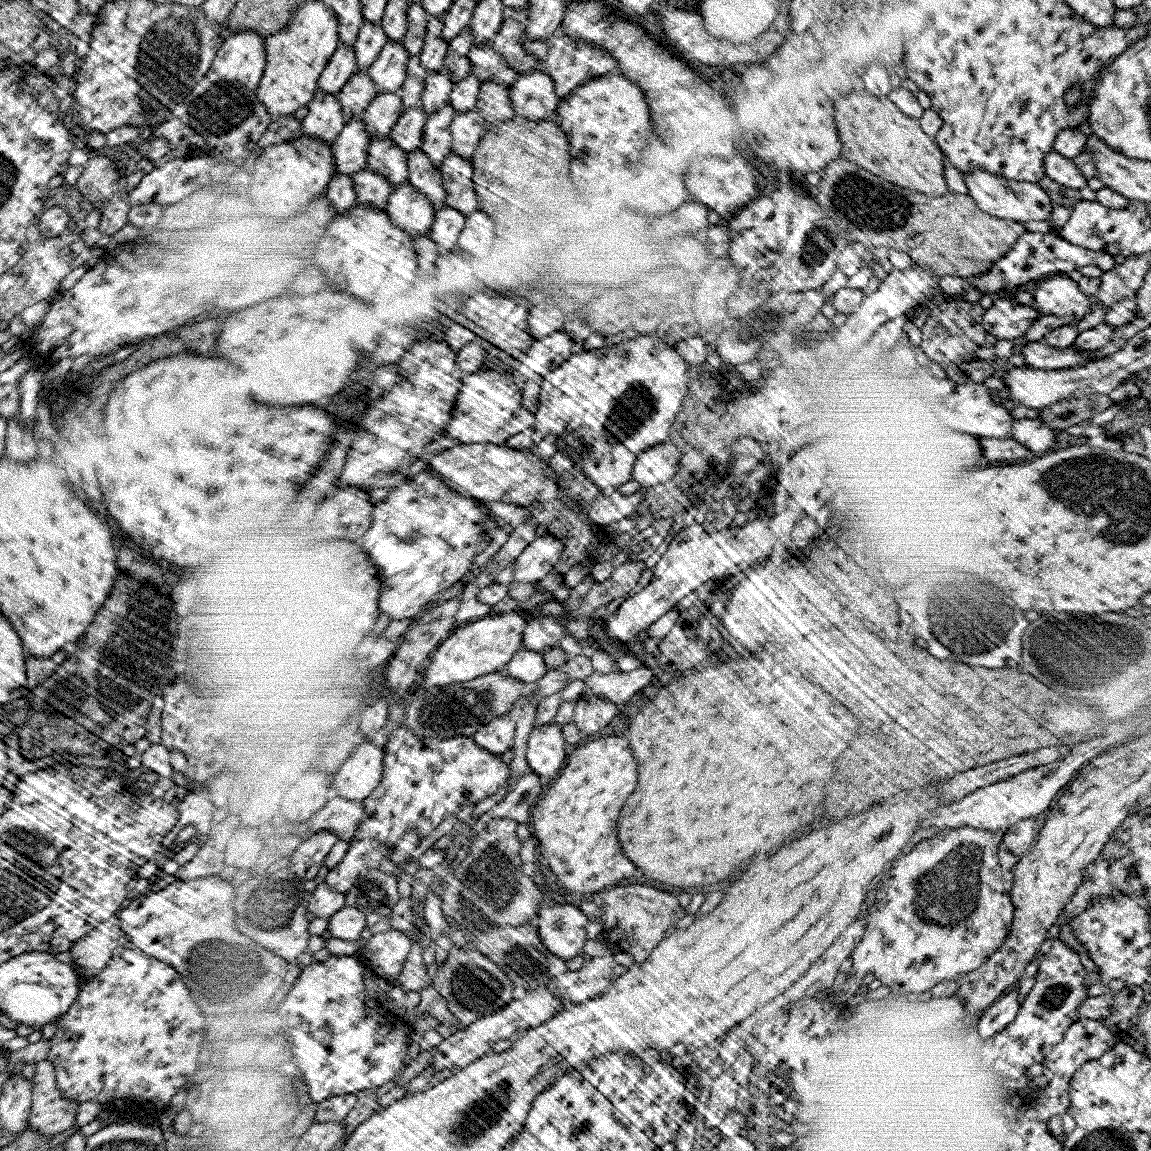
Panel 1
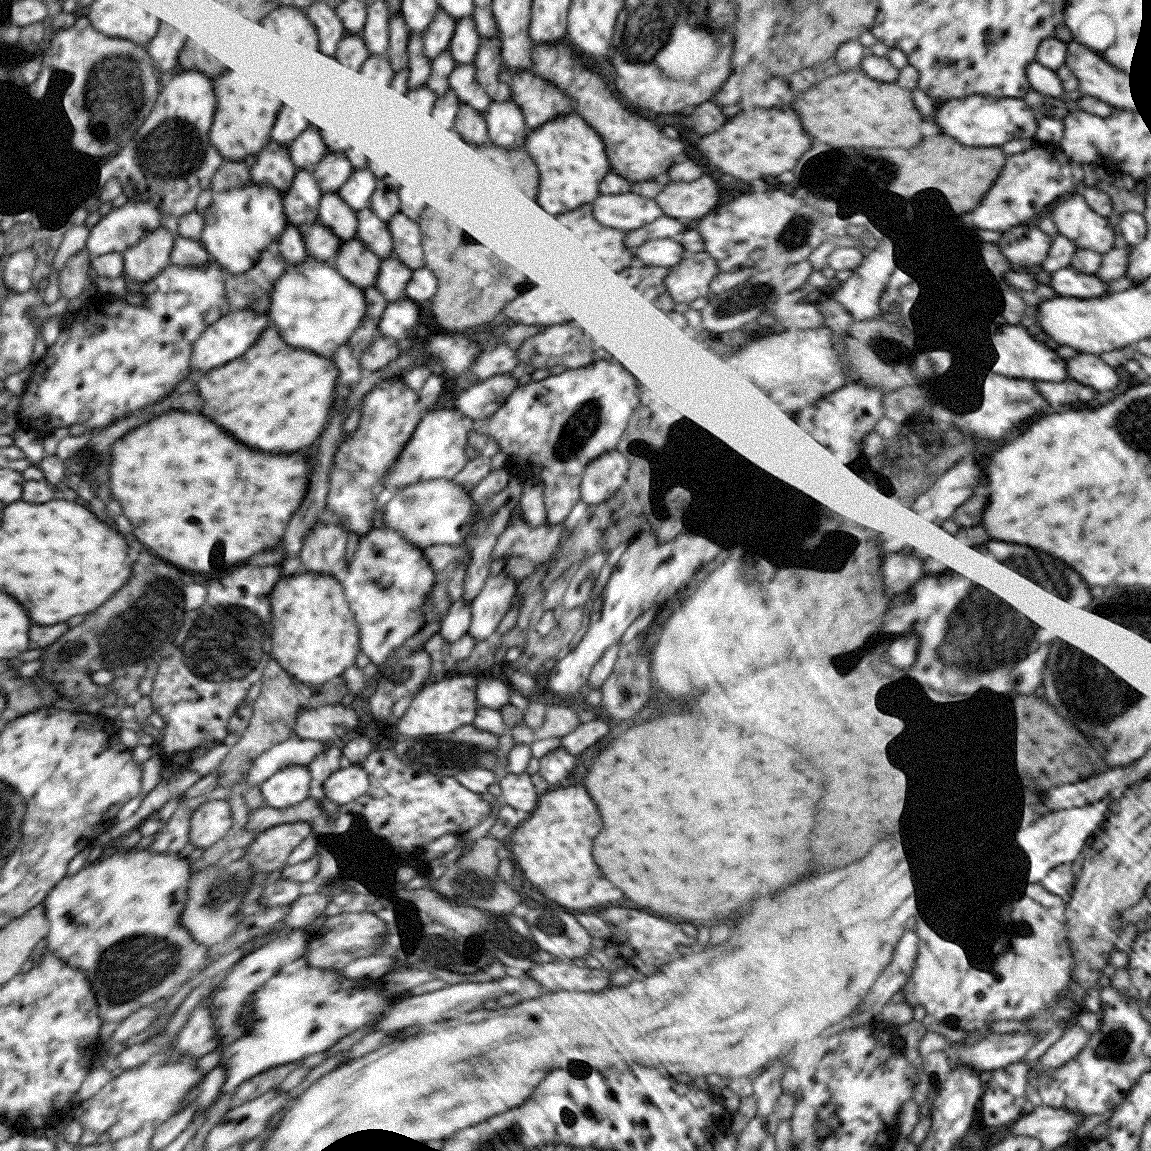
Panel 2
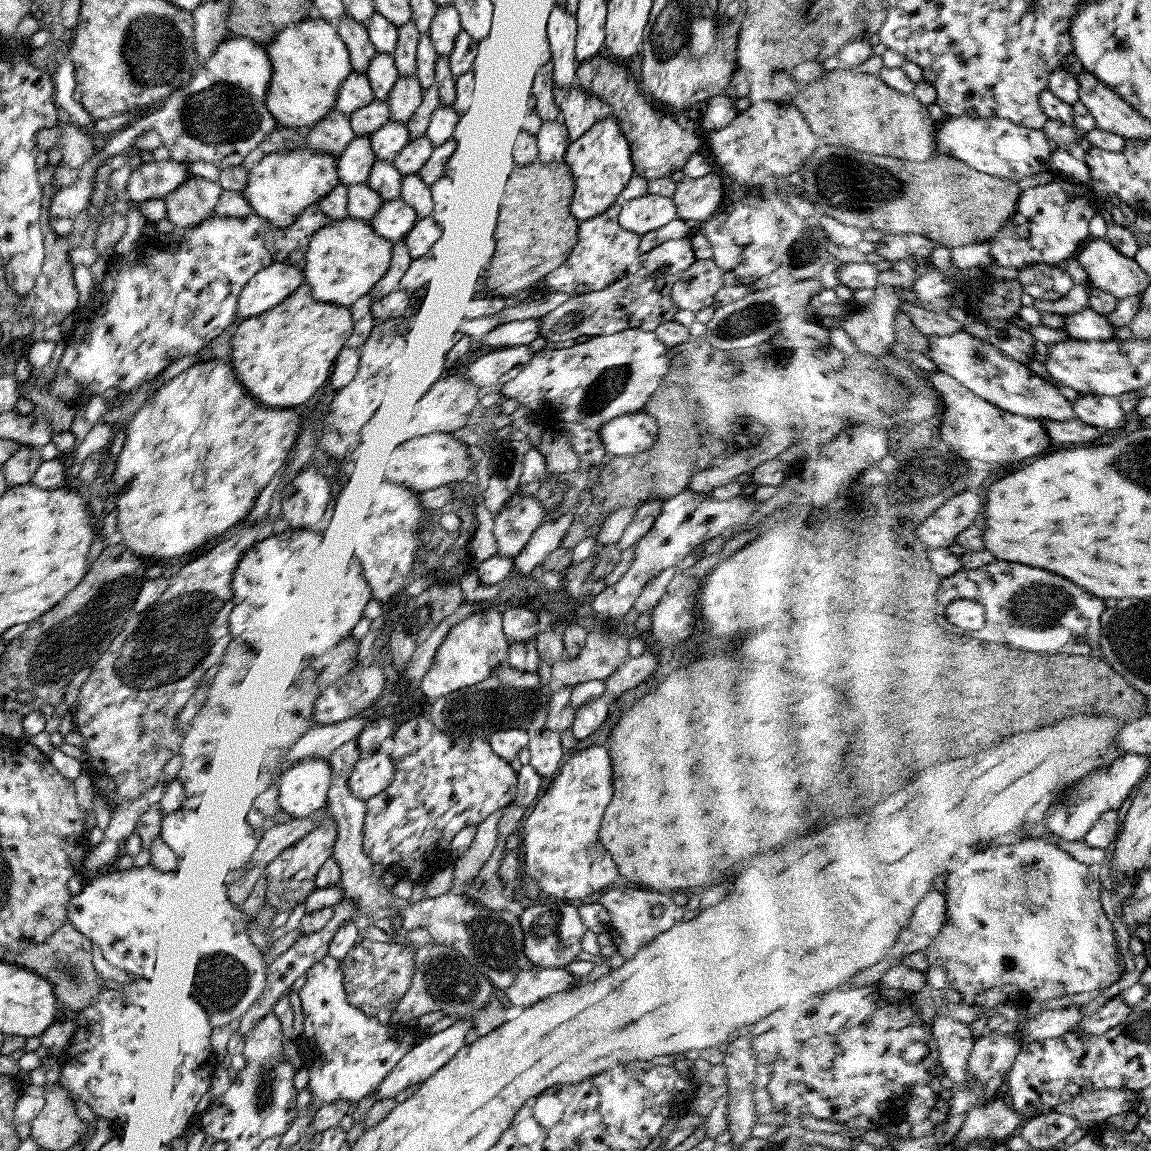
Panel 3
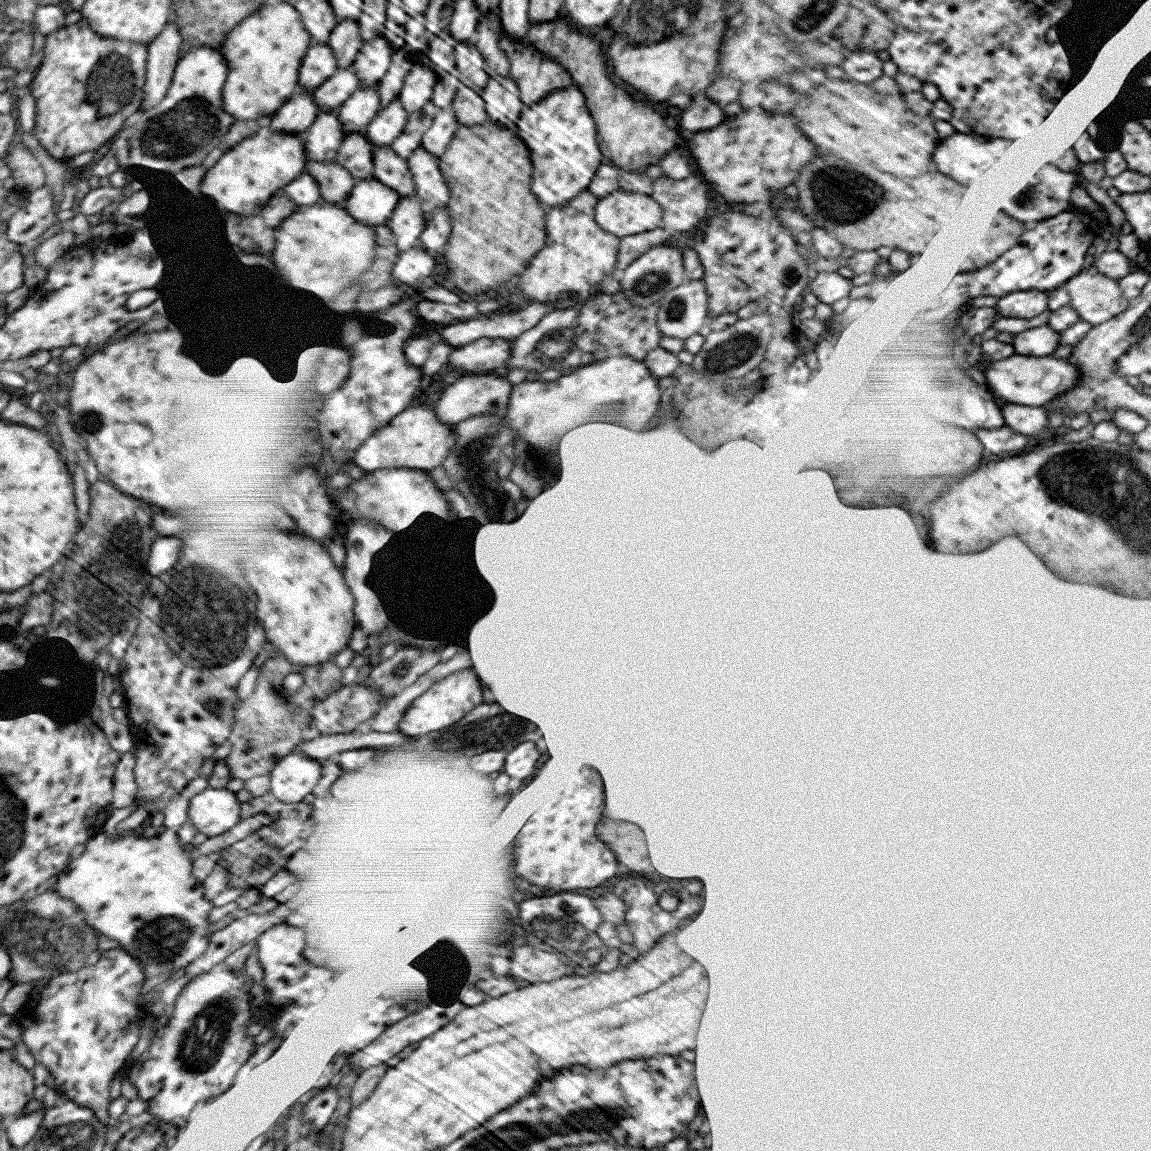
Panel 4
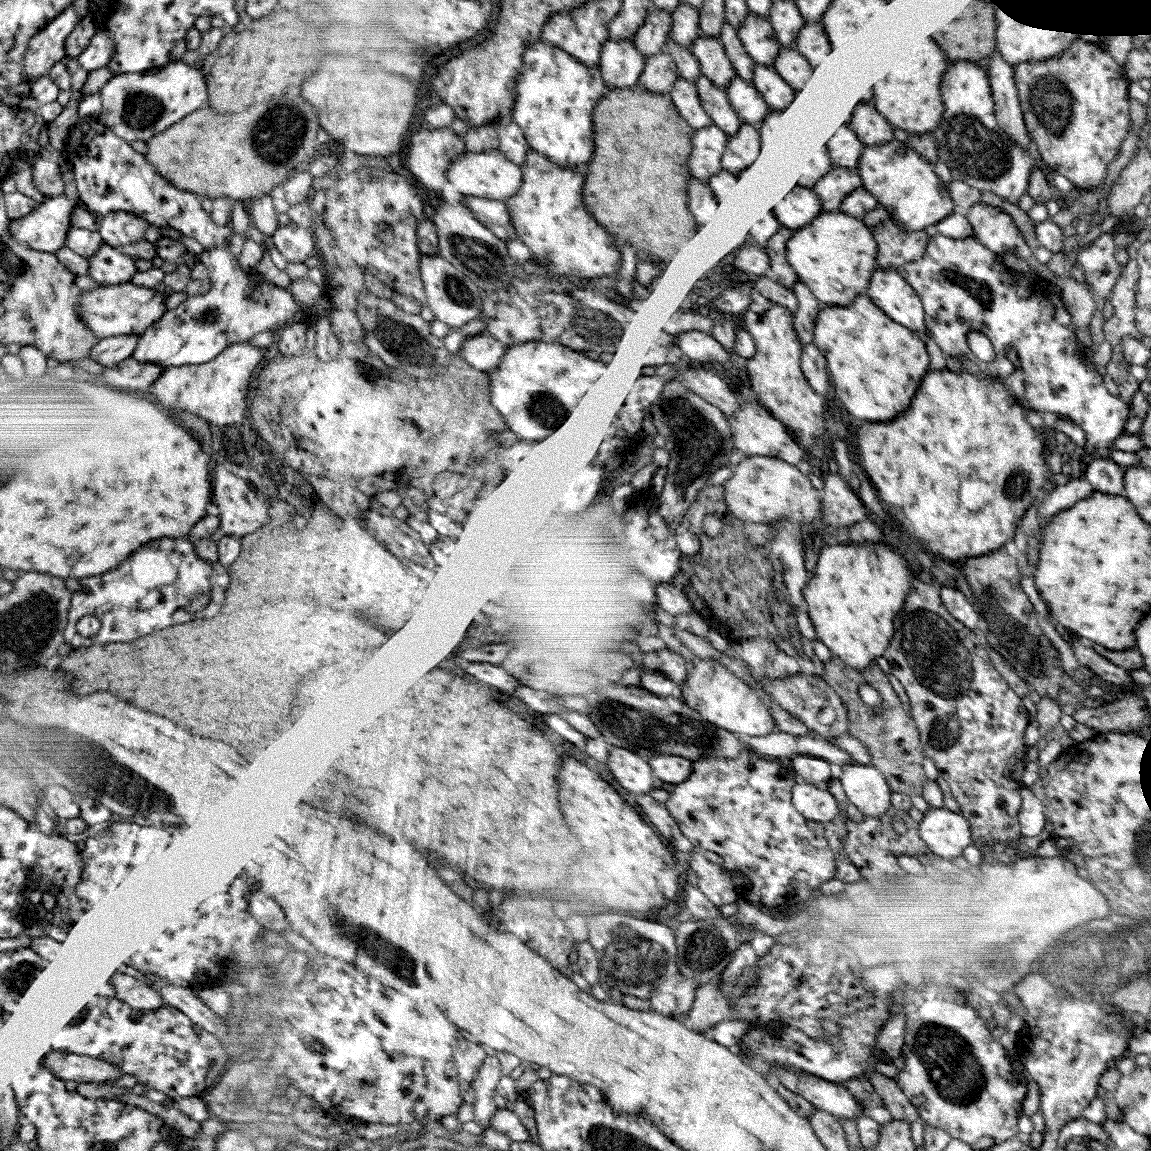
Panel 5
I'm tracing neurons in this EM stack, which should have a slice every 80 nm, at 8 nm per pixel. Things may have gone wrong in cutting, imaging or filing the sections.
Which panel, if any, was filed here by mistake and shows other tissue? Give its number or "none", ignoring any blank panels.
none

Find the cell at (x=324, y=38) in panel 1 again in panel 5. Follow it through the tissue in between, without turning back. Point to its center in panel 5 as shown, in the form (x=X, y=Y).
(x=909, y=67)

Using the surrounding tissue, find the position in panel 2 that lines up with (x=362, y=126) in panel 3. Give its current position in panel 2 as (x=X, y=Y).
(x=300, y=148)

